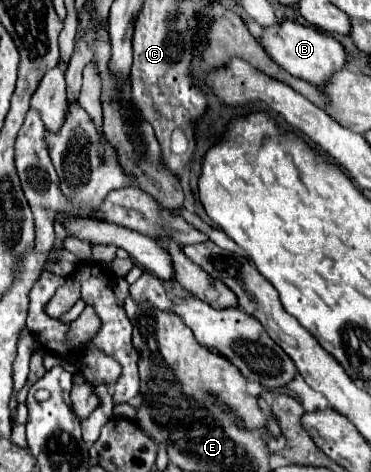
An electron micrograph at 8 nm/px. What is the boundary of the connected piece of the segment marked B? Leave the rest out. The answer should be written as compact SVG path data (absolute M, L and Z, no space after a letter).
M283 20L279 26L271 26L265 28L261 44L265 46L267 54L289 74L307 80L315 86L325 86L329 82L329 78L343 70L347 64L347 52L341 46L341 42L337 42L333 36L323 34L311 26L301 26L299 22L293 20Z

